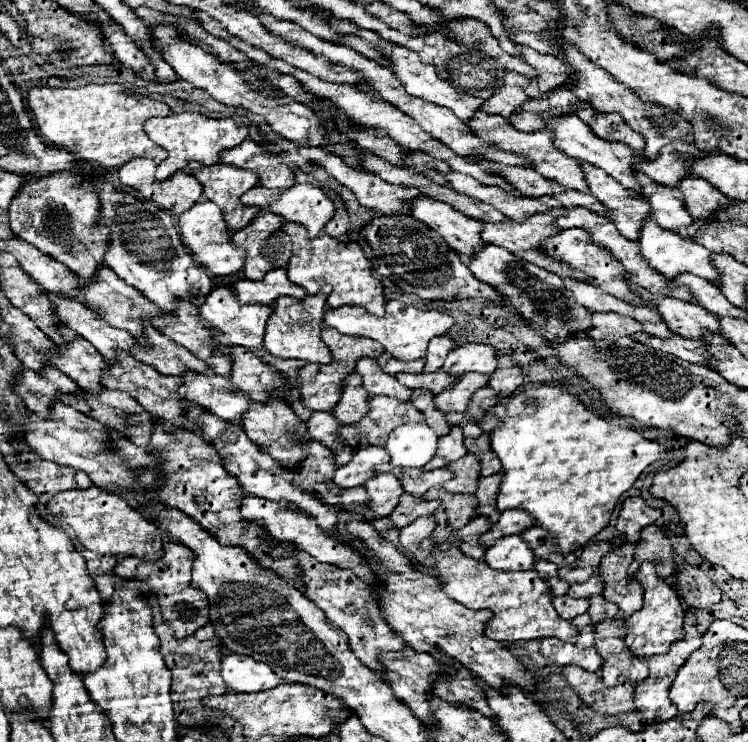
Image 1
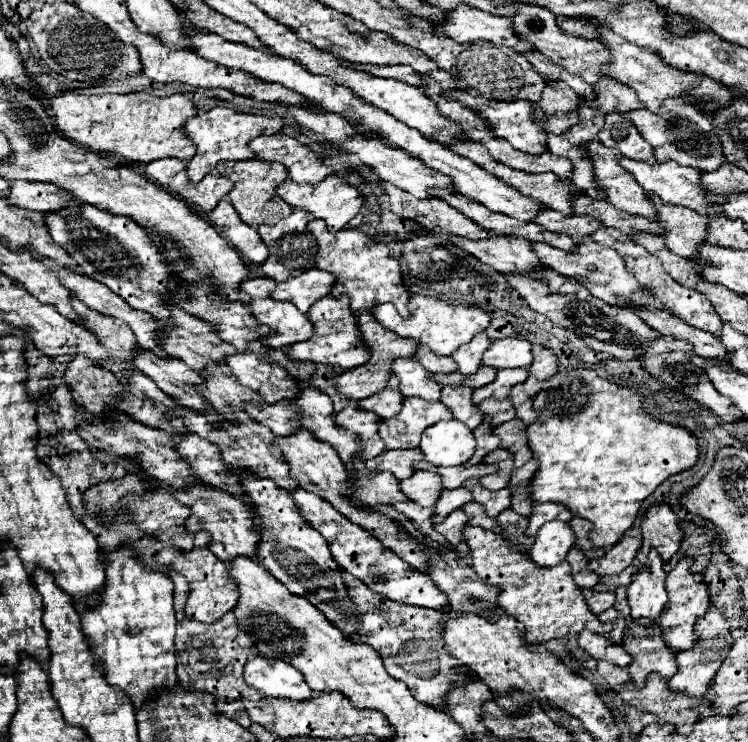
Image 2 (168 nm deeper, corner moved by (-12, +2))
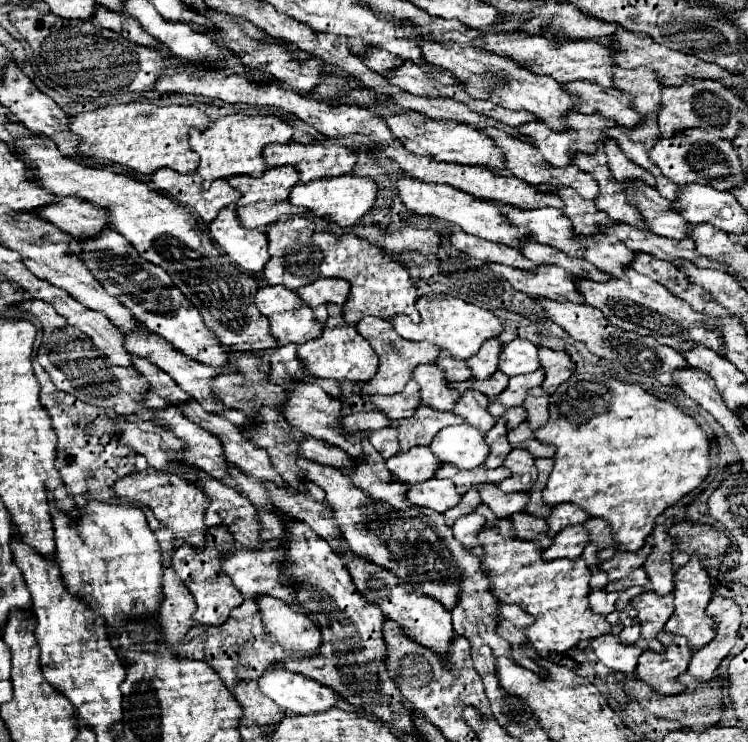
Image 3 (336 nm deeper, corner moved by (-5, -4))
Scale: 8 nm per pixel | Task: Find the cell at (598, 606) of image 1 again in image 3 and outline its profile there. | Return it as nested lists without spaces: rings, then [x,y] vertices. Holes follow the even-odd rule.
[[[650,583],[648,586],[645,587],[629,587],[625,591],[621,592],[618,601],[616,602],[616,610],[619,612],[626,612],[629,615],[631,609],[634,608],[631,606],[631,600],[638,596],[639,594],[643,593],[645,590],[651,590]],[[649,586],[649,587],[648,587]]]

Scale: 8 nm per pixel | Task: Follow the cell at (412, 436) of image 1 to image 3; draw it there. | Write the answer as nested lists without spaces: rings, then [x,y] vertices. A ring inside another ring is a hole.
[[[469,424],[443,428],[437,432],[437,438],[433,438],[429,448],[441,460],[441,464],[451,464],[459,470],[481,466],[489,454],[485,436]]]

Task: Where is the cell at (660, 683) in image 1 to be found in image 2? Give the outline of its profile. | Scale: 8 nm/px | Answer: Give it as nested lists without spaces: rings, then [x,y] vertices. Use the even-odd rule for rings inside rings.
[[[710,606],[708,612],[696,622],[696,634],[700,638],[698,644],[694,648],[690,648],[690,650],[684,650],[684,652],[676,654],[678,672],[668,680],[668,684],[670,684],[672,690],[686,692],[688,696],[694,696],[694,698],[702,698],[708,692],[708,686],[710,686],[712,678],[716,676],[720,664],[728,656],[730,644],[726,644],[726,642],[730,642],[728,640],[728,636],[730,636],[730,624],[728,624],[728,620],[724,618],[724,614],[716,606]]]

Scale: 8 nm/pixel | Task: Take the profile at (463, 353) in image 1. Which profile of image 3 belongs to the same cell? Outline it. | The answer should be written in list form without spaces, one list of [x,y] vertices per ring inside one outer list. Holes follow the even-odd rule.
[[[513,340],[505,344],[501,350],[501,360],[499,360],[499,370],[507,376],[517,376],[517,374],[529,374],[539,368],[539,358],[537,358],[537,346],[529,340]]]

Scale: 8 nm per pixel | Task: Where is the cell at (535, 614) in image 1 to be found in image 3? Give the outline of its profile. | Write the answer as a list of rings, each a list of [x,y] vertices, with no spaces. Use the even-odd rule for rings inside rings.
[[[485,528],[477,534],[479,544],[483,546],[483,558],[481,566],[483,572],[489,580],[489,586],[493,590],[493,596],[497,596],[503,602],[513,602],[519,604],[529,616],[533,616],[533,624],[523,628],[523,634],[527,636],[527,642],[539,652],[565,652],[581,640],[591,640],[595,636],[607,634],[611,626],[607,624],[605,616],[593,614],[589,604],[587,604],[587,594],[589,594],[589,576],[591,570],[583,560],[553,560],[545,562],[541,560],[541,546],[529,540],[519,540],[519,538],[501,538],[495,528]]]

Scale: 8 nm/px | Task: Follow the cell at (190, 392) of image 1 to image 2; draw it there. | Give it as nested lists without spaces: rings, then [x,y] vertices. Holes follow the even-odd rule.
[[[292,402],[248,406],[246,412],[252,420],[268,426],[276,436],[290,436],[294,430],[300,428],[300,414],[296,410],[296,404]]]

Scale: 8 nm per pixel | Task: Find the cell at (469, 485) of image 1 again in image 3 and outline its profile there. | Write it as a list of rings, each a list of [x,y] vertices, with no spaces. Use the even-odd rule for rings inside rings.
[[[511,450],[509,452],[509,456],[505,456],[505,464],[503,464],[505,468],[509,468],[511,470],[511,474],[513,476],[519,476],[521,480],[525,478],[525,474],[527,474],[527,486],[523,486],[523,490],[527,490],[527,488],[531,488],[531,484],[535,482],[535,478],[537,478],[537,468],[535,468],[535,464],[533,464],[533,456],[529,454],[529,452],[525,452],[525,450]]]

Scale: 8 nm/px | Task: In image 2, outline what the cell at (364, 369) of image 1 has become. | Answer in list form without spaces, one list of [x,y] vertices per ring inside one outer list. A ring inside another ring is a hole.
[[[400,358],[394,362],[392,372],[400,376],[400,390],[406,396],[418,396],[424,400],[440,400],[442,384],[432,380],[432,372],[414,358]]]

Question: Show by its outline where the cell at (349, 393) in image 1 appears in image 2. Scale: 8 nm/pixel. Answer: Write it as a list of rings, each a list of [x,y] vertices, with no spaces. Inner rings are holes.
[[[392,376],[388,382],[388,388],[370,398],[364,398],[360,402],[360,408],[368,412],[376,412],[380,418],[386,420],[396,416],[402,410],[402,400],[404,400],[404,394],[400,392],[400,380]]]

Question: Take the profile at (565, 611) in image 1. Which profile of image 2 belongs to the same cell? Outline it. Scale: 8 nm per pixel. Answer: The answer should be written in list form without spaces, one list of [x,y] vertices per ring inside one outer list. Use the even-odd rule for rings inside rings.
[[[584,590],[586,602],[590,606],[590,610],[594,610],[594,614],[602,614],[604,610],[614,606],[614,592],[596,592],[596,590]]]

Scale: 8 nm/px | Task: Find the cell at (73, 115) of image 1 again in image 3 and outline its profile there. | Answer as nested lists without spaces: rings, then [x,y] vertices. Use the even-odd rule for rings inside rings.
[[[129,102],[101,106],[69,118],[69,130],[79,136],[81,154],[123,164],[139,174],[153,174],[157,168],[173,168],[189,174],[197,168],[197,154],[189,148],[189,130],[205,130],[209,118],[197,106],[155,106],[147,102]]]

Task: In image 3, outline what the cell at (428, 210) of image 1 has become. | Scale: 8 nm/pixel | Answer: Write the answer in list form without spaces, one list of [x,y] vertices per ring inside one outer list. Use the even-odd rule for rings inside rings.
[[[487,264],[487,266],[495,276],[507,280],[515,290],[521,290],[533,298],[549,298],[555,302],[567,302],[567,300],[583,302],[571,276],[563,268],[537,264],[535,272],[521,272],[517,268],[501,264]]]

